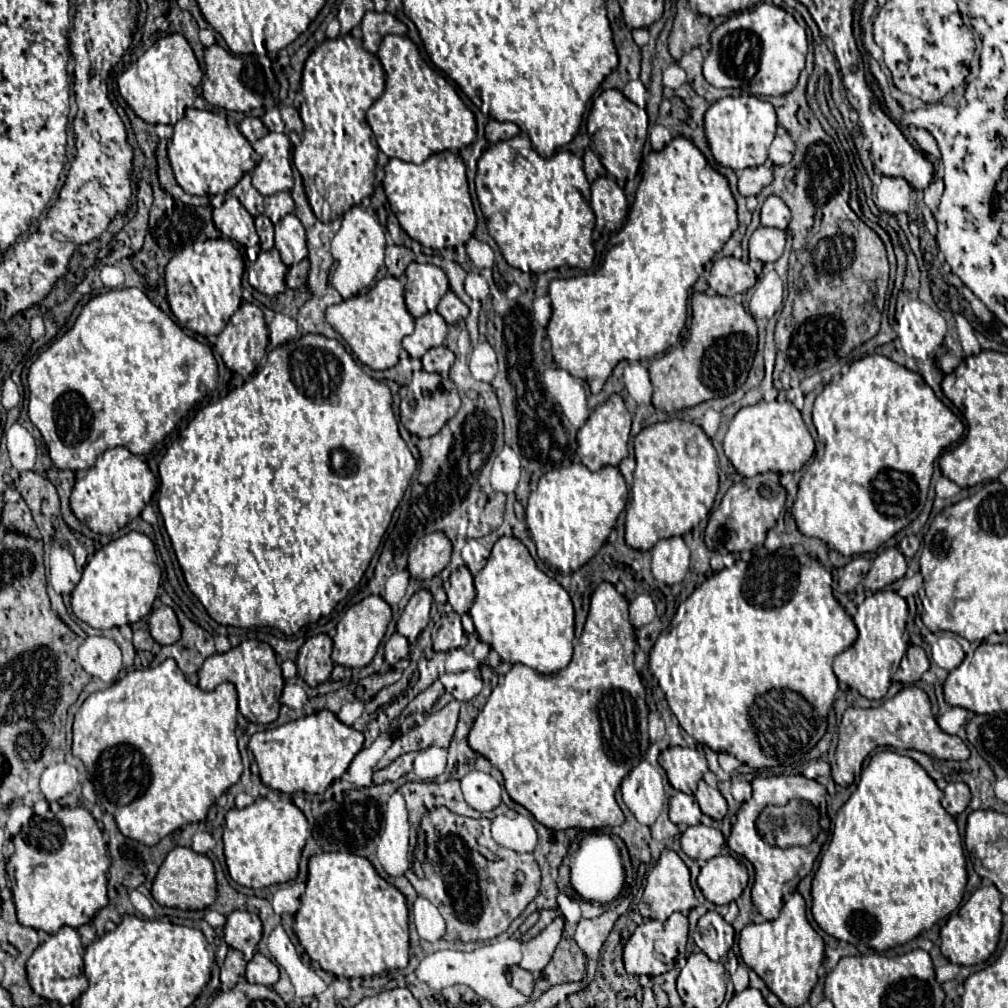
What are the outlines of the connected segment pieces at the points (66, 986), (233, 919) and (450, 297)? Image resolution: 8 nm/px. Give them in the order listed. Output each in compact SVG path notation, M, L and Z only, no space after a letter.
M62 926L46 942L42 942L34 950L30 960L26 962L28 982L30 982L32 990L46 1000L56 1000L60 1004L72 1004L88 988L82 956L84 956L84 946L80 942L78 930L72 926Z
M236 910L228 916L228 922L224 926L224 940L230 948L240 950L246 962L252 960L260 938L262 938L262 922L258 914Z
M448 290L446 294L444 294L444 298L438 302L438 314L448 322L448 324L458 324L462 318L466 318L468 316L468 306L452 292L452 290Z

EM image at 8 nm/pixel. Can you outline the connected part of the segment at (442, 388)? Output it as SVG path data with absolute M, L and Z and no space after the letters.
M416 370L412 382L406 388L406 396L400 404L400 422L406 430L420 438L434 436L446 420L450 420L460 408L460 394L452 380L444 380L440 374L428 374L426 370Z

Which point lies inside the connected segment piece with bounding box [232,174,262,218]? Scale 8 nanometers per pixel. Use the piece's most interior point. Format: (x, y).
(249, 197)

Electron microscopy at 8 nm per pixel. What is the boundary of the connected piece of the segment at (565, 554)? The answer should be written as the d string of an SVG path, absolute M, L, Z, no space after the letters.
M572 464L544 474L526 506L526 524L538 548L538 558L562 574L576 572L602 548L626 502L628 486L616 466L590 472L584 464Z

